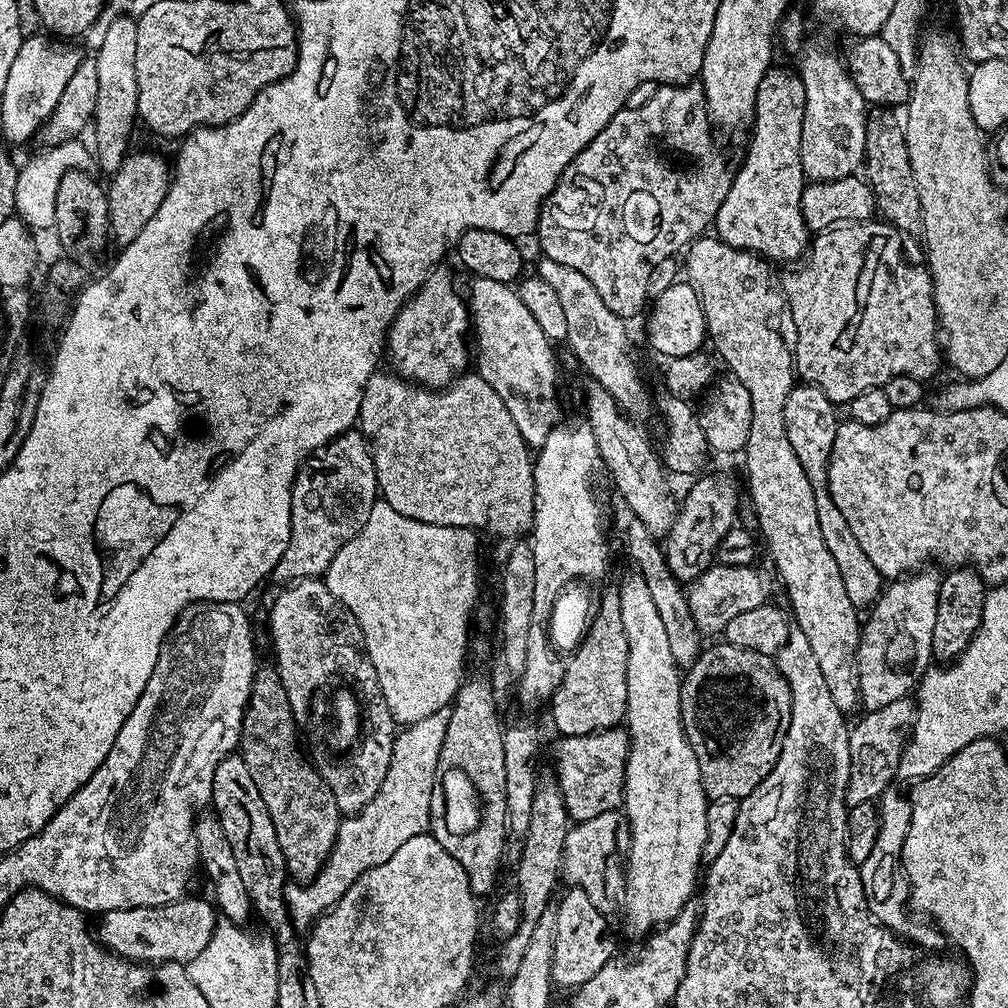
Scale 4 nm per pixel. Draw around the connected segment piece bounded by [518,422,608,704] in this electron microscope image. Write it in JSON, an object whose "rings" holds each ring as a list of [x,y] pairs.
{"rings":[[[587,422],[580,424],[561,423],[546,438],[546,442],[535,453],[534,490],[536,491],[536,509],[532,515],[530,543],[534,554],[534,607],[530,618],[530,634],[526,637],[526,666],[518,674],[520,680],[520,700],[532,704],[535,700],[551,701],[557,686],[564,677],[565,661],[556,650],[548,633],[548,623],[554,602],[559,591],[571,580],[593,582],[604,576],[608,568],[608,544],[604,541],[604,520],[600,517],[600,504],[596,501],[596,492],[592,489],[592,475],[601,467],[600,455],[594,442],[594,434]]]}

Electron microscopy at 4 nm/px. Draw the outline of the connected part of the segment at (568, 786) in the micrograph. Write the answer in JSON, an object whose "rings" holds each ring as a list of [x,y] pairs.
{"rings":[[[623,727],[601,728],[585,736],[560,736],[552,748],[556,784],[572,822],[615,812],[624,803],[624,775],[628,761],[628,733]]]}

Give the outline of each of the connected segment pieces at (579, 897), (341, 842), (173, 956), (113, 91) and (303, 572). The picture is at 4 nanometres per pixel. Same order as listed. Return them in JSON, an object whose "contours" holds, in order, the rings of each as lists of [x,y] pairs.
{"contours":[[[[572,886],[556,906],[555,942],[552,947],[553,985],[572,990],[584,985],[613,957],[612,942],[606,932],[605,915],[586,897],[585,891]]],[[[443,711],[430,714],[430,718],[422,718],[422,722],[414,722],[397,731],[390,770],[386,770],[386,778],[378,794],[366,802],[361,812],[341,819],[328,860],[312,881],[284,885],[288,912],[297,929],[311,929],[317,918],[332,908],[366,870],[382,866],[386,858],[398,851],[398,846],[429,831],[430,794],[434,790],[436,767],[442,750],[442,738],[446,738],[447,725],[448,712]]],[[[185,898],[162,906],[105,912],[101,919],[104,921],[100,924],[98,939],[108,951],[126,960],[150,964],[174,962],[187,966],[192,959],[198,958],[198,954],[202,954],[202,950],[206,950],[206,942],[210,942],[216,929],[217,909],[205,900]]],[[[119,16],[106,26],[106,34],[98,41],[100,49],[94,52],[98,66],[98,100],[94,117],[94,129],[96,128],[96,146],[94,156],[105,168],[108,174],[114,173],[122,166],[124,157],[129,155],[128,143],[132,140],[132,127],[138,124],[138,70],[134,62],[138,54],[138,26],[136,20],[130,16]]],[[[359,430],[343,432],[300,464],[292,483],[290,542],[276,563],[271,579],[287,586],[297,580],[323,577],[334,562],[334,554],[366,526],[370,510],[378,498],[376,467],[368,437]]]]}

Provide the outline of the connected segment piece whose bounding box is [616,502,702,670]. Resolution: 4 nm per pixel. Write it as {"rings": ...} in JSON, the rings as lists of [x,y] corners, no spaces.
{"rings":[[[622,502],[617,503],[616,528],[620,532],[624,532],[624,540],[628,543],[628,552],[632,555],[633,562],[636,563],[633,565],[646,578],[646,586],[650,589],[650,598],[654,598],[654,607],[658,610],[658,615],[662,618],[662,623],[666,628],[667,639],[670,641],[670,654],[674,656],[676,667],[681,670],[691,668],[696,657],[702,651],[702,637],[690,614],[685,585],[672,577],[672,571],[669,570],[664,557],[663,547],[648,535],[646,526],[642,526],[638,514],[634,514],[634,510],[630,510],[630,506],[626,506]]]}

